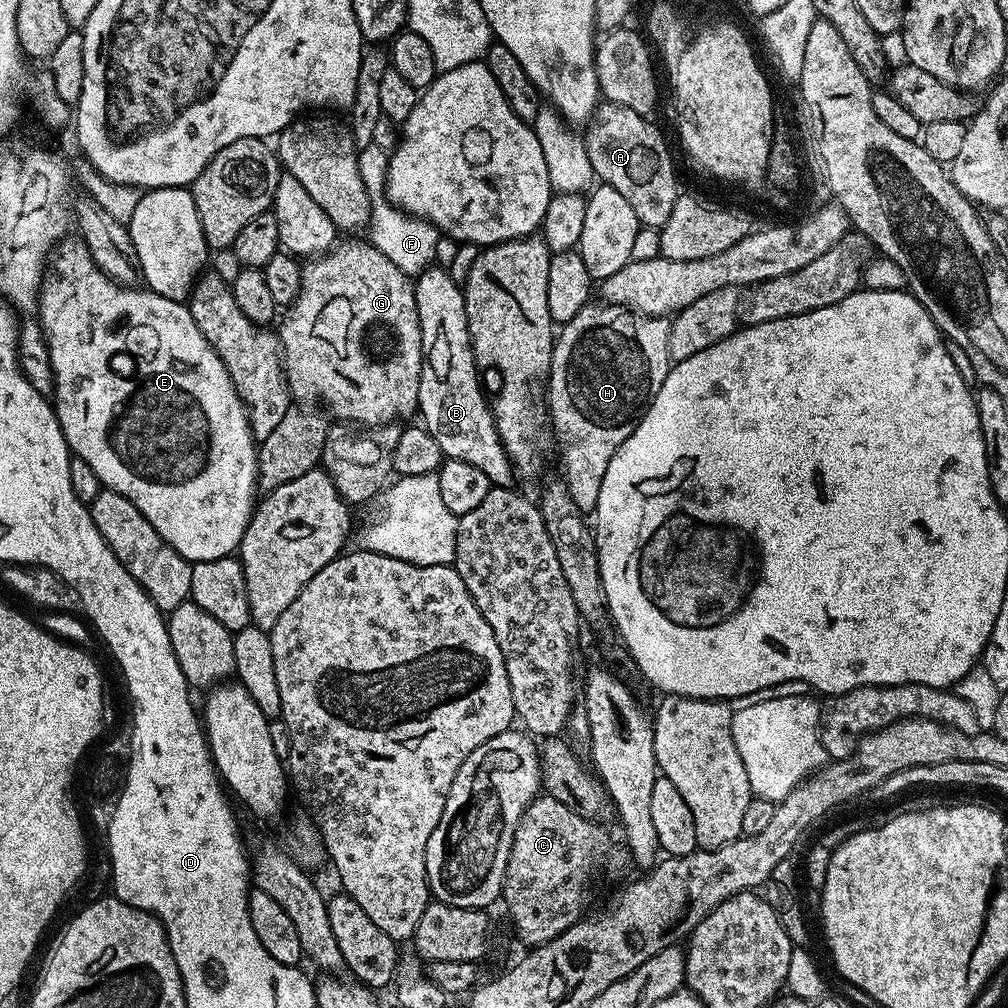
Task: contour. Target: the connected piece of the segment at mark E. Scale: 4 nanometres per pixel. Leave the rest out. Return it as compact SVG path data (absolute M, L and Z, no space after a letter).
M65 238L55 246L54 255L46 264L44 279L40 281L38 301L38 315L40 323L44 326L52 363L56 417L62 426L62 434L66 438L71 455L82 458L82 462L92 467L103 487L122 494L122 498L130 498L130 502L134 502L134 506L138 506L138 510L146 514L146 522L150 522L150 526L154 526L154 530L158 530L158 534L162 534L162 538L167 544L174 546L174 550L178 550L182 558L195 562L233 555L240 547L240 539L244 536L258 500L258 442L252 436L252 428L248 424L248 411L234 390L234 382L230 382L226 366L222 366L218 354L212 349L210 342L206 342L202 330L198 330L187 303L162 298L157 292L145 290L140 286L116 284L94 262L83 239L72 239Z

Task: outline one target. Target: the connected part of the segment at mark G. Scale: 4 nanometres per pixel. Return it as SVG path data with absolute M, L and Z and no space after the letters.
M360 238L345 239L348 240L345 242L345 244L343 244L343 242L337 243L335 246L329 248L327 252L315 257L315 259L313 259L311 262L303 265L304 273L302 274L302 286L300 287L298 298L287 309L288 317L286 317L284 321L282 321L283 319L279 321L279 324L281 323L280 328L278 327L280 351L282 353L282 363L284 365L284 377L288 380L288 390L292 393L293 401L319 402L326 409L329 417L335 418L335 416L337 416L338 419L349 420L349 422L352 424L372 424L368 426L383 426L393 422L400 422L400 419L402 419L403 416L408 416L411 414L411 412L415 413L417 411L420 402L420 399L418 398L418 386L420 385L420 375L422 374L422 366L424 365L424 361L426 359L426 353L424 347L422 346L422 330L420 329L420 323L418 322L418 310L416 309L416 289L413 281L409 279L409 277L405 276L398 266L394 266L394 263L390 262L389 258L386 258L385 254L380 253L374 245L370 244L369 242L365 242L363 239L361 239L361 241L356 239Z

